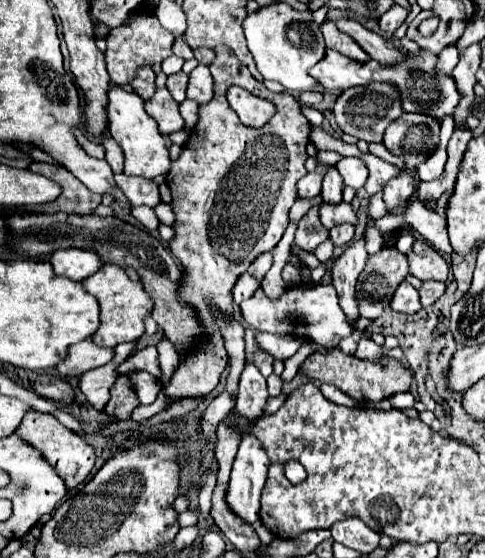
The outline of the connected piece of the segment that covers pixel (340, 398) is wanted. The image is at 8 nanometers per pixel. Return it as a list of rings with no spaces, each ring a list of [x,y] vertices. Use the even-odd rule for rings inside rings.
[[[321,385],[319,389],[321,389],[323,397],[327,397],[327,399],[329,399],[331,403],[335,403],[335,405],[343,405],[343,407],[361,407],[359,401],[347,397],[347,395],[345,395],[343,391],[339,391],[335,385]]]

